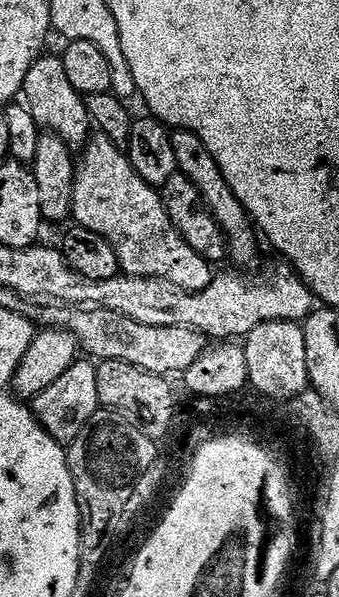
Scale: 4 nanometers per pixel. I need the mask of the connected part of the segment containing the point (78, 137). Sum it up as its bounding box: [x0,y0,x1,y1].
[21,54,93,149]

